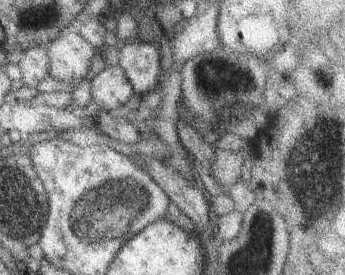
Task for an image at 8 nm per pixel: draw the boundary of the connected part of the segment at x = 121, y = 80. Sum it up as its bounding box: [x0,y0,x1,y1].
[89,61,134,112]

